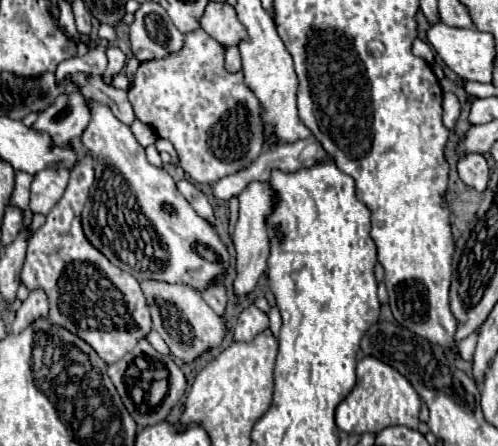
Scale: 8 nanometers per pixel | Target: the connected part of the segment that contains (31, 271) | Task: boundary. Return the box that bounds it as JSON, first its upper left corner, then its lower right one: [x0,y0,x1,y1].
[21,160,151,364]

